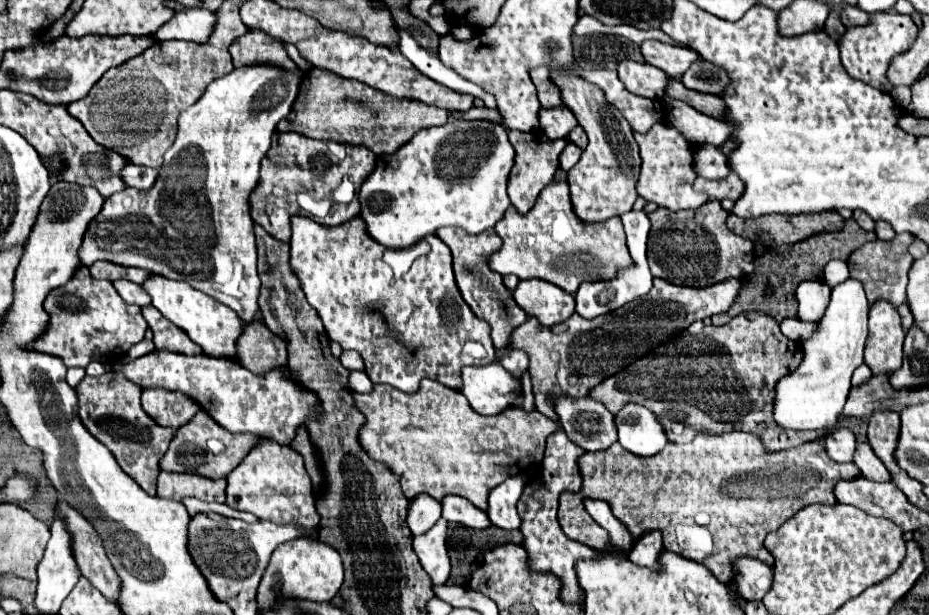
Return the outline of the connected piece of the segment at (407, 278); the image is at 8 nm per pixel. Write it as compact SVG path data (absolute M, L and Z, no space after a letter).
M292 217L290 219L290 225L292 225L292 239L290 239L290 267L292 271L296 273L298 281L300 281L300 287L308 299L308 303L316 309L316 313L320 315L320 319L324 321L324 327L326 327L326 333L332 341L340 343L342 349L354 349L360 353L360 357L364 359L366 363L366 375L372 379L372 383L388 383L404 393L414 393L418 389L418 383L420 379L428 377L428 379L434 379L450 389L460 389L462 381L460 381L460 369L464 365L488 365L496 359L496 349L492 345L492 339L490 339L490 327L486 321L480 321L472 311L470 307L466 305L466 301L462 299L460 291L458 291L458 285L454 281L454 271L452 271L452 253L448 249L448 245L442 243L442 239L438 239L436 235L428 235L428 245L430 245L430 253L428 255L422 255L418 257L410 271L392 283L390 279L390 269L382 263L382 253L384 253L384 245L380 245L378 241L374 241L372 237L368 237L368 231L366 231L366 225L364 225L364 219L360 217L354 217L352 221L346 221L344 225L336 225L332 229L328 229L326 225L320 225L308 217Z

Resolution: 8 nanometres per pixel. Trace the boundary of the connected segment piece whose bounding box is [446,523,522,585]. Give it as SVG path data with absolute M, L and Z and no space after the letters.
M448 523L448 555L452 563L448 585L468 585L474 569L480 567L482 557L496 545L522 543L522 533L518 529L506 531L490 525L488 529L472 529L458 523Z

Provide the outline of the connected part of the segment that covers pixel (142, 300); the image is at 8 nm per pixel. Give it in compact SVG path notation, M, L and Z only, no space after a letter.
M118 279L118 281L114 281L114 287L120 293L120 297L128 303L136 303L140 307L146 307L150 303L148 293L142 291L142 287L138 283L132 283L128 279Z

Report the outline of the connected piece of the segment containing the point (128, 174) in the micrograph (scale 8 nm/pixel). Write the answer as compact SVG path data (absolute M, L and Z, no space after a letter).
M128 163L122 171L122 179L128 187L136 187L136 189L152 189L152 185L156 183L158 171L150 169L150 167L138 167Z

